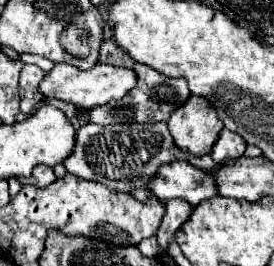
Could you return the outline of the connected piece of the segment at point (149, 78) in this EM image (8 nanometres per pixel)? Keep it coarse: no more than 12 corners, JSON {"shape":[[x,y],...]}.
{"shape":[[105,39],[99,61],[133,69],[137,85],[121,101],[93,107],[97,125],[157,123],[181,107],[191,91],[127,59]]}

